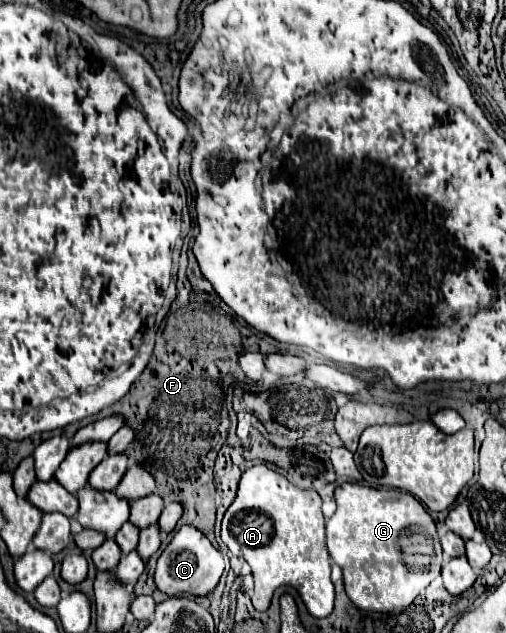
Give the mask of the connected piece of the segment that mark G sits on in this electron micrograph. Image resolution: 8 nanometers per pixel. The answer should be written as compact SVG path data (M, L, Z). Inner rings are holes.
M343 483L335 489L337 511L327 519L327 549L343 571L347 597L365 611L387 613L409 607L439 575L443 551L435 521L409 493Z

